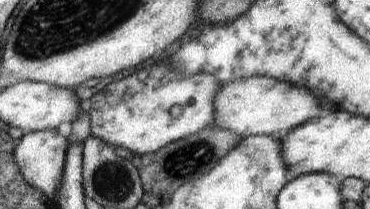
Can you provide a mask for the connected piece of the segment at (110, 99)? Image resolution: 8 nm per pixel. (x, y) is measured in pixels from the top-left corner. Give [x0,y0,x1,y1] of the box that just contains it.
[91,62,224,156]

